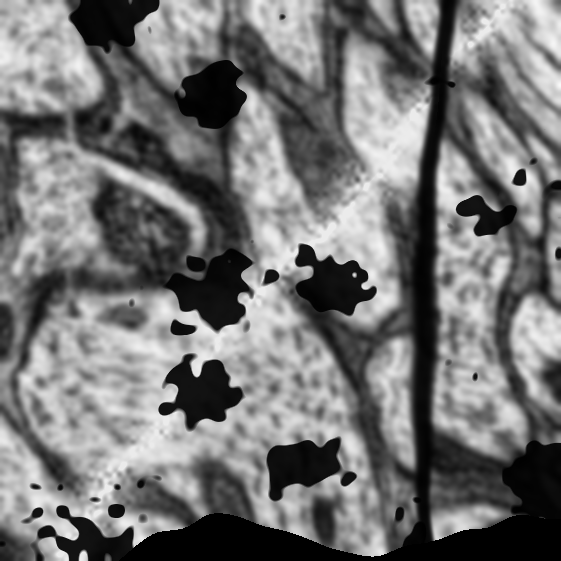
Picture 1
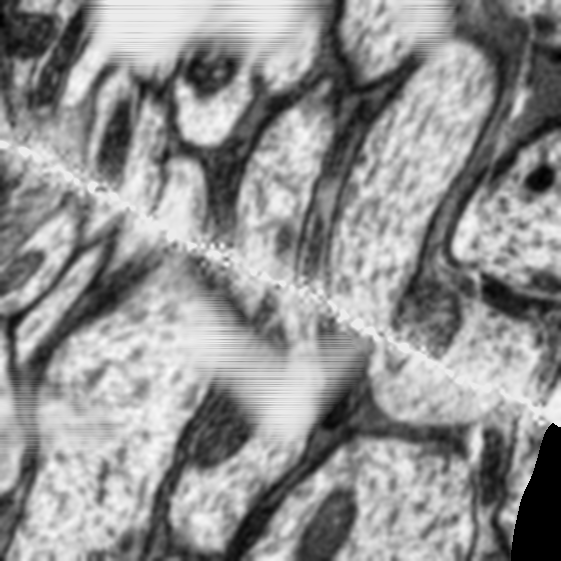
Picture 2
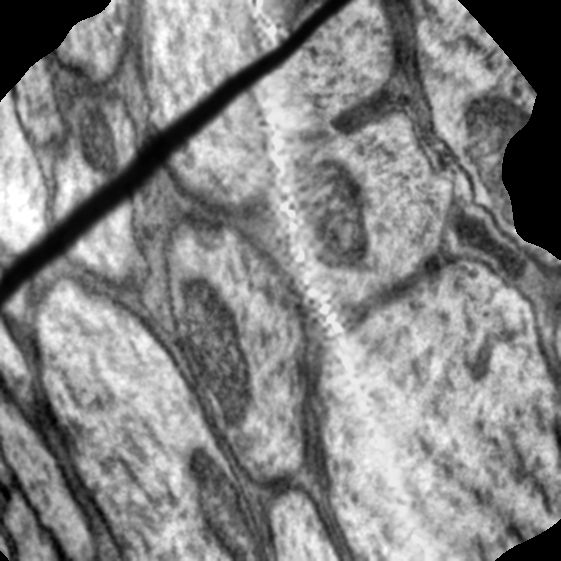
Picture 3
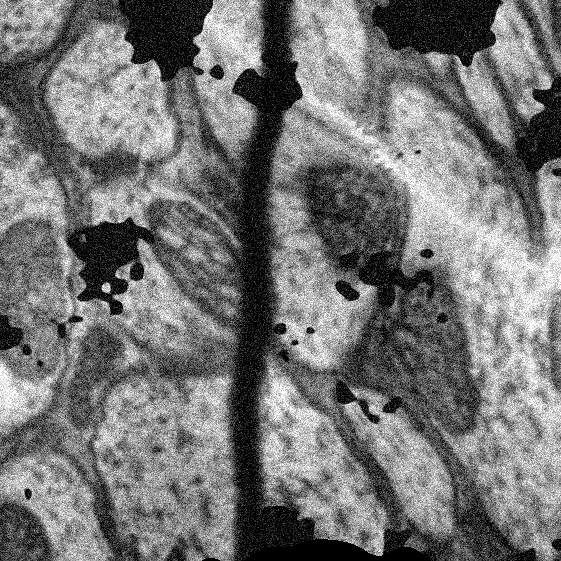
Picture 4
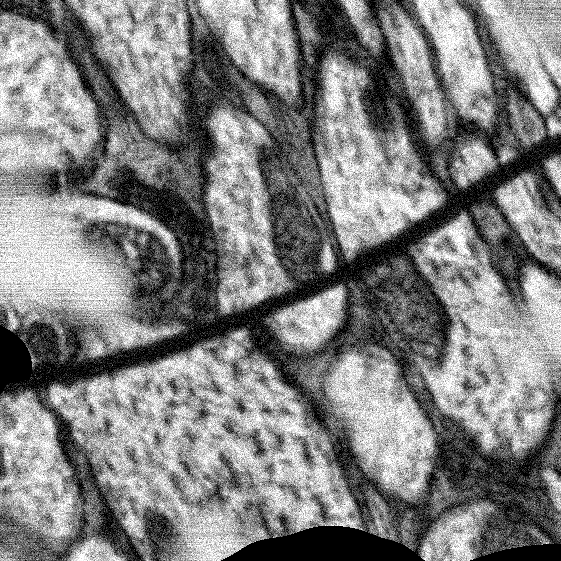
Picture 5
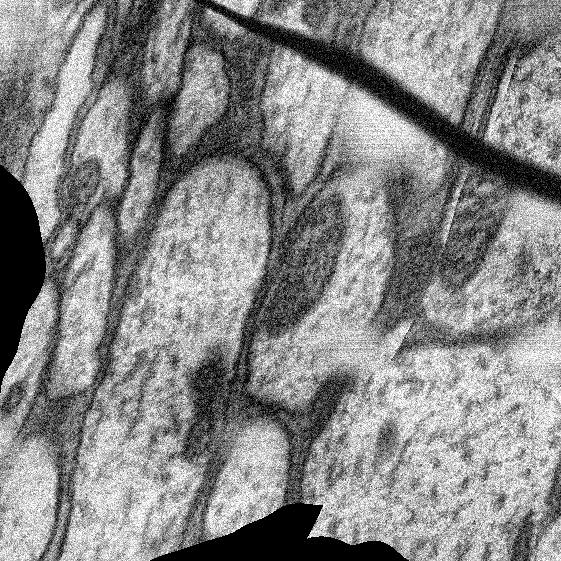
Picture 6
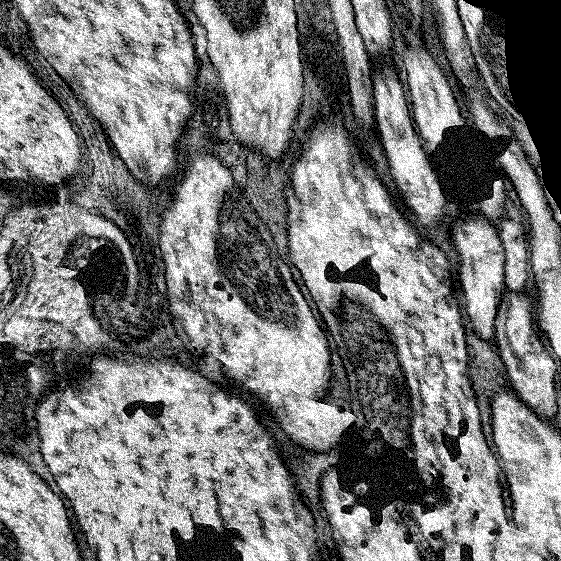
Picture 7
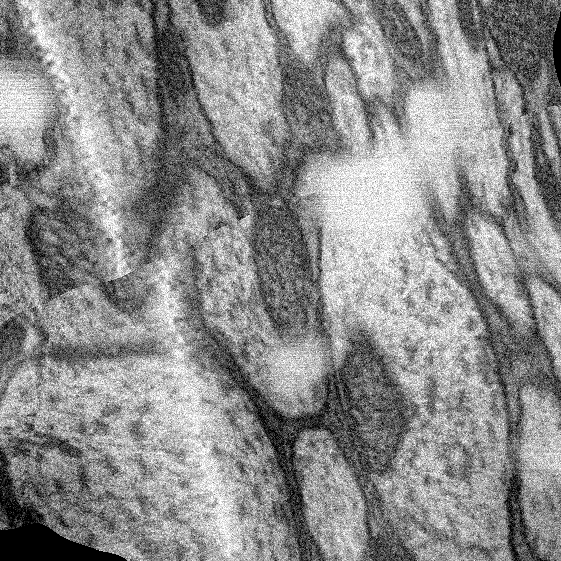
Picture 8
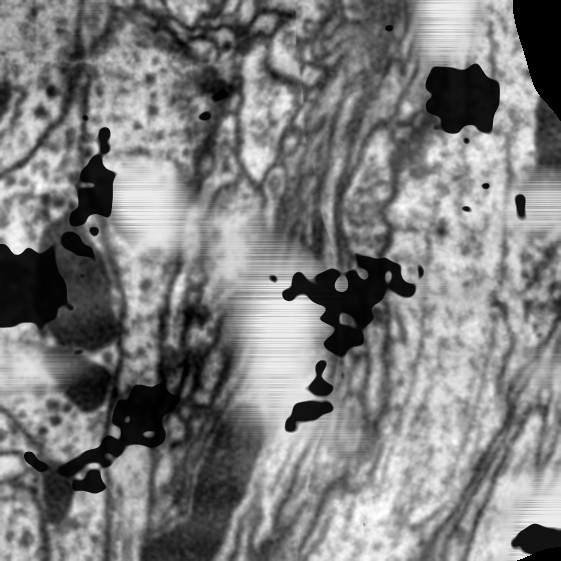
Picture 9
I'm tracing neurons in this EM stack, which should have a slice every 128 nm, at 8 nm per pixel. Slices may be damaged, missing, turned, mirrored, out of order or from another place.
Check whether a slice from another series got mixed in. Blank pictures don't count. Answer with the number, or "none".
9

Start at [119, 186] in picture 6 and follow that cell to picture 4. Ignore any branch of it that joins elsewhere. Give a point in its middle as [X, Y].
[530, 84]

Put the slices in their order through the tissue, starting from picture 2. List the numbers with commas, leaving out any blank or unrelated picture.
2, 6, 3, 8, 4, 7, 5, 1

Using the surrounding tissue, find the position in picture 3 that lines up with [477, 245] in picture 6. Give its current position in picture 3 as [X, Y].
[349, 228]

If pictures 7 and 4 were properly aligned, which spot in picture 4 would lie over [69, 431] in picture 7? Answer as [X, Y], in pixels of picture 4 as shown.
[134, 412]

